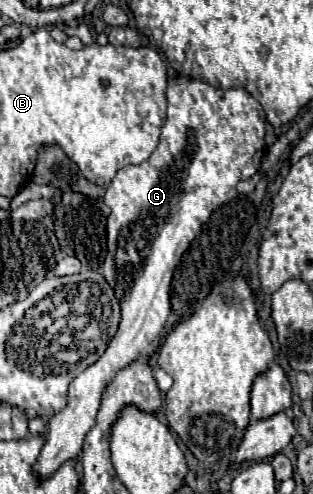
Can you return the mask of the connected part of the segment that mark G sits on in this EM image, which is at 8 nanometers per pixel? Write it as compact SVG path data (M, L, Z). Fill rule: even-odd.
M172 76L168 78L166 96L168 96L168 118L164 122L162 138L154 154L138 166L120 168L104 194L104 202L110 206L112 212L106 224L108 254L104 258L102 274L106 282L112 286L120 302L122 316L120 316L118 330L110 340L106 352L98 358L98 362L88 366L70 382L68 404L64 406L64 410L60 410L60 414L54 414L48 422L46 444L40 452L38 462L34 464L36 476L48 478L52 472L60 468L60 464L82 454L84 438L96 424L96 414L106 384L116 376L118 370L134 362L152 344L156 336L160 336L172 310L170 280L182 254L188 250L190 242L196 238L196 234L200 232L202 224L210 218L210 214L238 194L236 184L242 180L250 180L260 168L260 160L266 150L264 144L266 118L262 106L256 102L252 94L248 94L244 88L222 90L196 78Z

